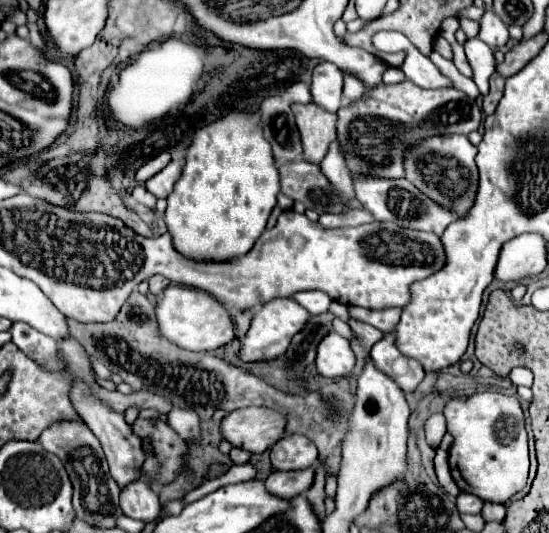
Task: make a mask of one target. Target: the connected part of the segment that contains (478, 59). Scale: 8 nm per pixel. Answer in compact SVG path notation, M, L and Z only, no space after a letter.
M467 39L465 53L473 67L473 81L477 83L481 95L487 95L489 93L489 77L495 71L493 51L479 39Z

